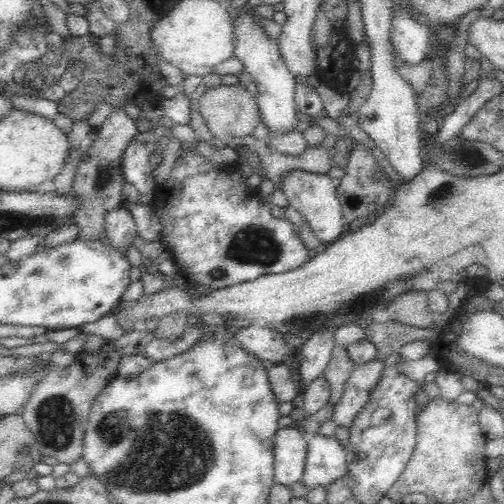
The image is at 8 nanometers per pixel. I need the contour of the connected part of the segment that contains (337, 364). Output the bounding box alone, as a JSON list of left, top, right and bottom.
[324,345,355,404]

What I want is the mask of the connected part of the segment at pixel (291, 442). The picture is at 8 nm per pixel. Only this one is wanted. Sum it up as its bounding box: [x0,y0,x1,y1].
[274,426,308,486]

